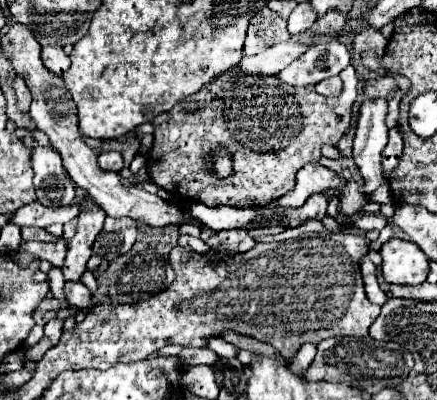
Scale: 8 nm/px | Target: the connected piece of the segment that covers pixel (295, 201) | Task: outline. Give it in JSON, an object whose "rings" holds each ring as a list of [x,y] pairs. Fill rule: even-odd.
{"rings":[[[308,163],[300,169],[294,191],[290,195],[278,199],[278,205],[300,207],[308,195],[324,191],[324,189],[342,189],[344,185],[346,185],[346,181],[336,172],[330,171],[318,163]]]}

